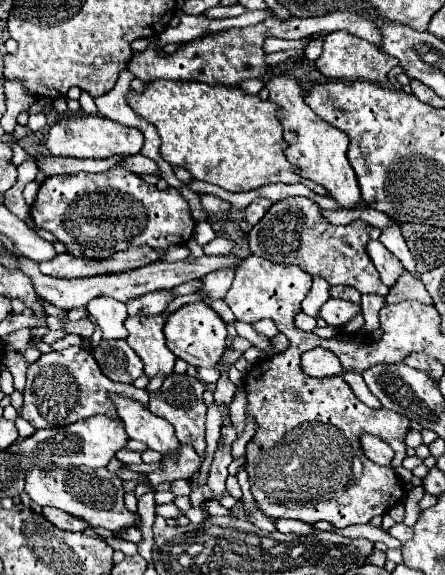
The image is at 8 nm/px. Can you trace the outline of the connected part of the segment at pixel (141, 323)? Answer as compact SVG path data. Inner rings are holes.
M139 316L139 318L127 318L125 328L129 330L127 344L137 352L137 356L143 360L145 376L169 376L175 366L175 354L167 348L165 336L163 336L163 316Z

